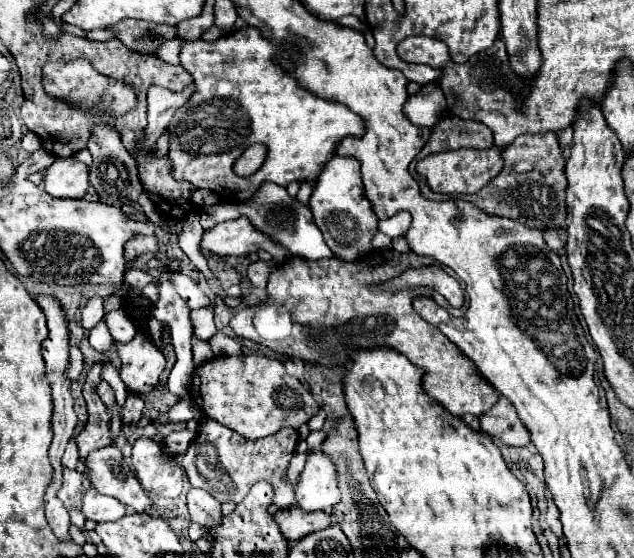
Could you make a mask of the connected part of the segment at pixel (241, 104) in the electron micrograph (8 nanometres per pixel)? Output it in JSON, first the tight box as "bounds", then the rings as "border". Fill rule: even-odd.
{"bounds":[168,26,364,202],"border":[[[252,26],[216,42],[184,42],[180,64],[192,74],[196,94],[174,114],[168,126],[172,134],[168,154],[176,180],[188,180],[218,194],[222,200],[244,202],[258,192],[262,182],[274,182],[284,188],[296,180],[316,182],[342,138],[364,134],[362,116],[340,102],[318,98],[302,88],[276,62],[280,48],[282,44],[264,38]],[[254,142],[268,146],[268,158],[256,174],[240,178],[234,174],[232,164]]]}

